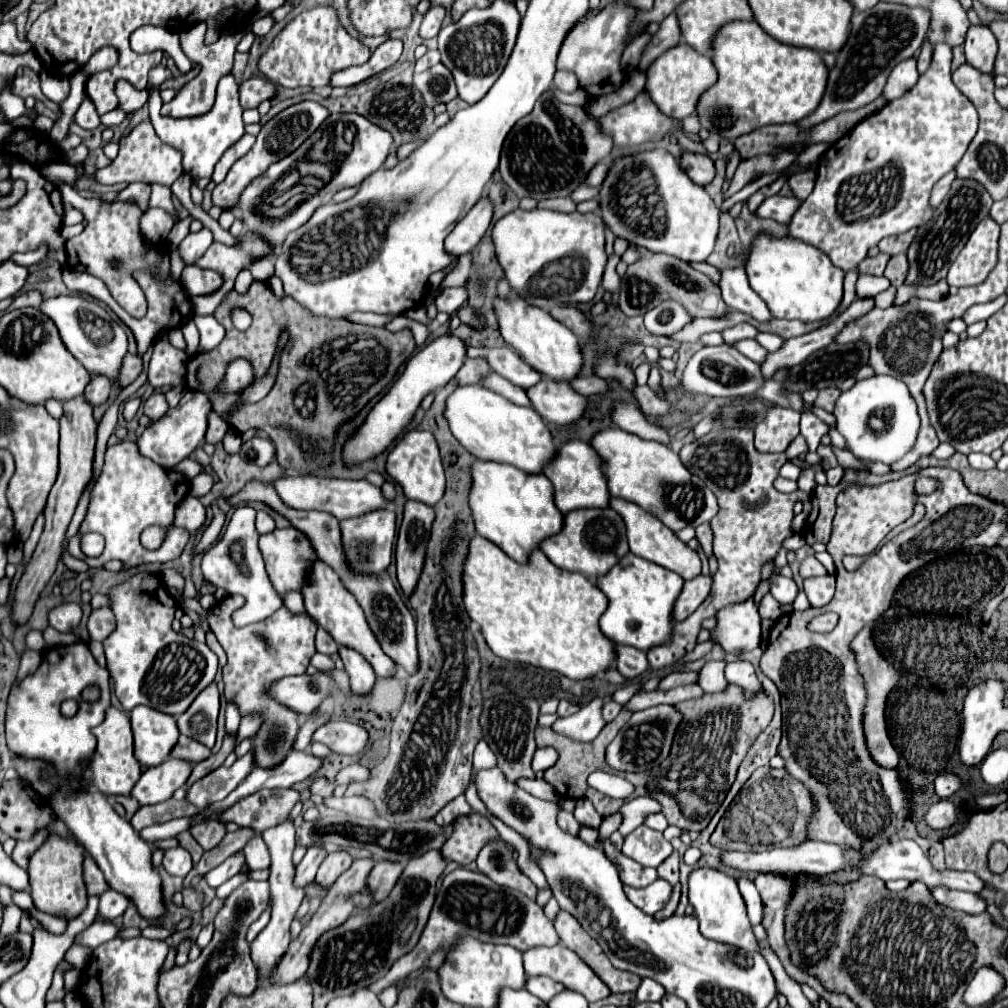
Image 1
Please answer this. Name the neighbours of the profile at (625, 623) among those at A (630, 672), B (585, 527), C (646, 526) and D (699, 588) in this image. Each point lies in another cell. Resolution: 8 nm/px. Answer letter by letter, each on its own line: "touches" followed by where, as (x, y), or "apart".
A: touches (633, 647)
B: touches (612, 567)
C: touches (659, 565)
D: touches (675, 601)

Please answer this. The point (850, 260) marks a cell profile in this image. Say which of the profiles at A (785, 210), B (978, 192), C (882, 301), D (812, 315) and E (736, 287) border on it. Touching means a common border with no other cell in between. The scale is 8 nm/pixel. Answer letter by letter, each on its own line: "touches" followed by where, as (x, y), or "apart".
A: touches (793, 213)
B: touches (928, 220)
C: apart
D: touches (820, 251)
E: apart

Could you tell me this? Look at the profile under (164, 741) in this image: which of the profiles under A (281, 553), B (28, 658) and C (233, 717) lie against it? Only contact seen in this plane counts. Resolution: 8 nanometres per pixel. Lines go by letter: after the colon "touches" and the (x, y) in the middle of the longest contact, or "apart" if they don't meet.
A: apart
B: apart
C: apart

